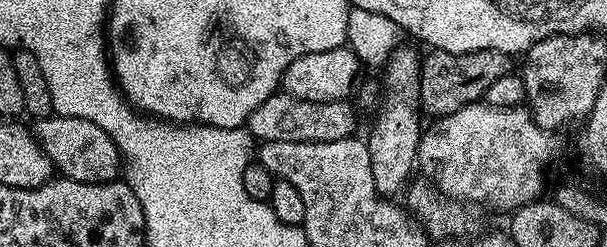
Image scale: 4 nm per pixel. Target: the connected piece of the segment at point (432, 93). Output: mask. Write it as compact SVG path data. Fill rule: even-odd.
M430 49L421 60L421 79L419 92L421 93L421 109L426 115L440 116L454 114L472 102L480 102L485 97L487 88L507 76L514 69L514 59L503 52L494 50L480 50L466 54L452 54L442 50Z

